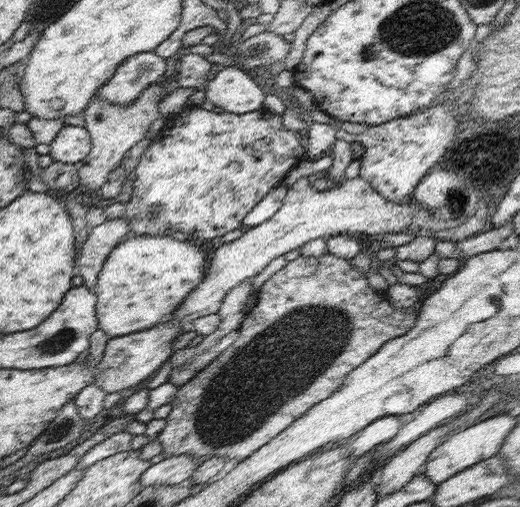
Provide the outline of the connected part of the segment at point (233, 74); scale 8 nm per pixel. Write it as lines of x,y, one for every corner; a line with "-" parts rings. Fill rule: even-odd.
244,67
217,69
204,87
206,99
231,113
249,113
264,105
264,91

